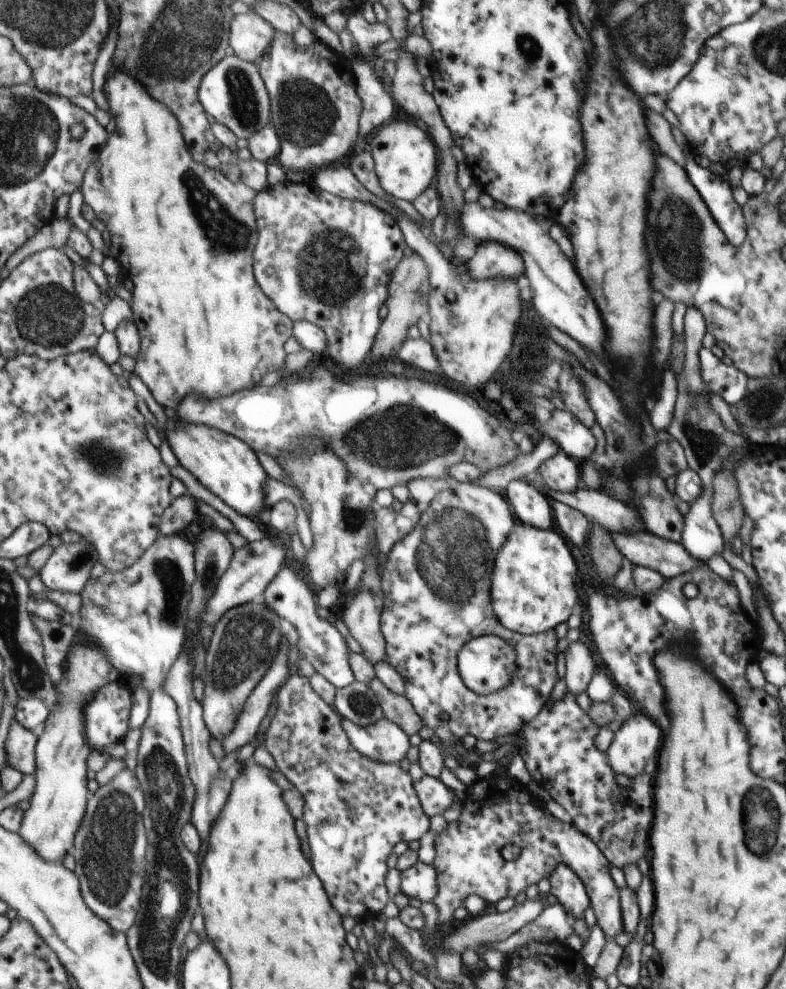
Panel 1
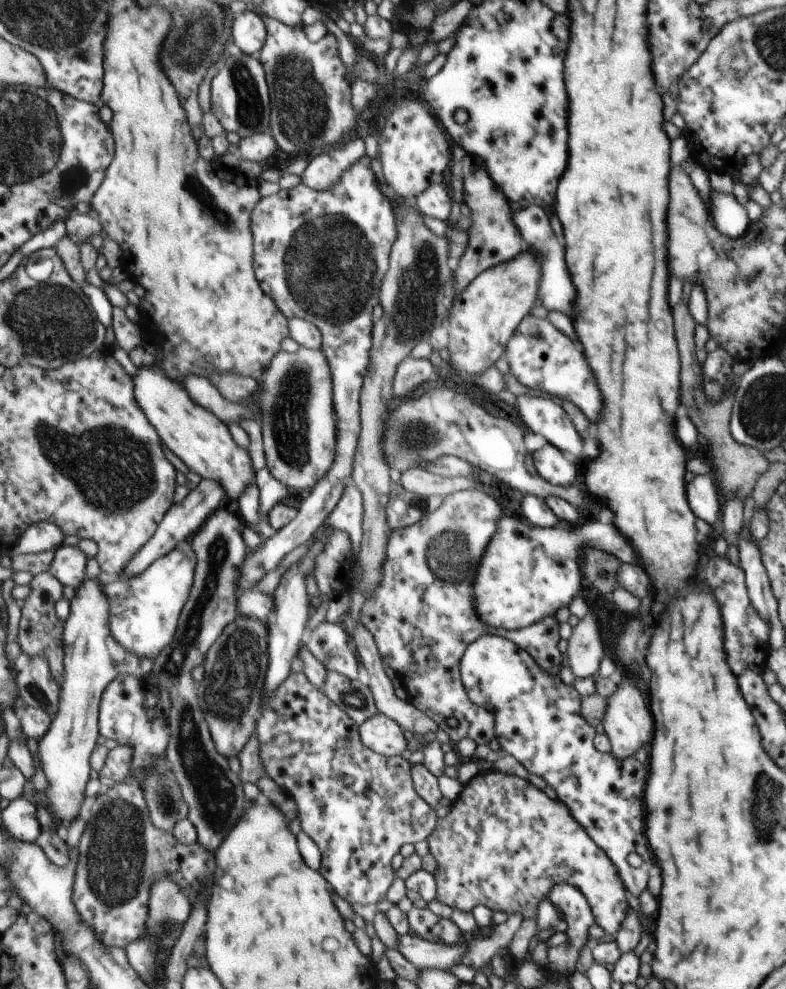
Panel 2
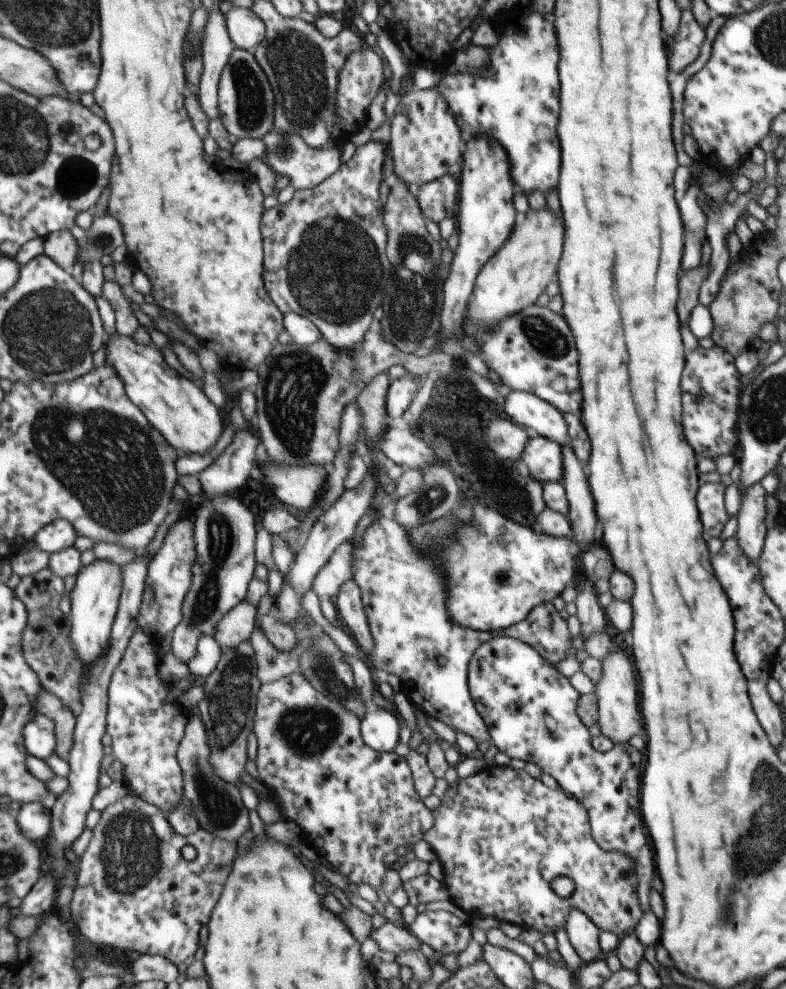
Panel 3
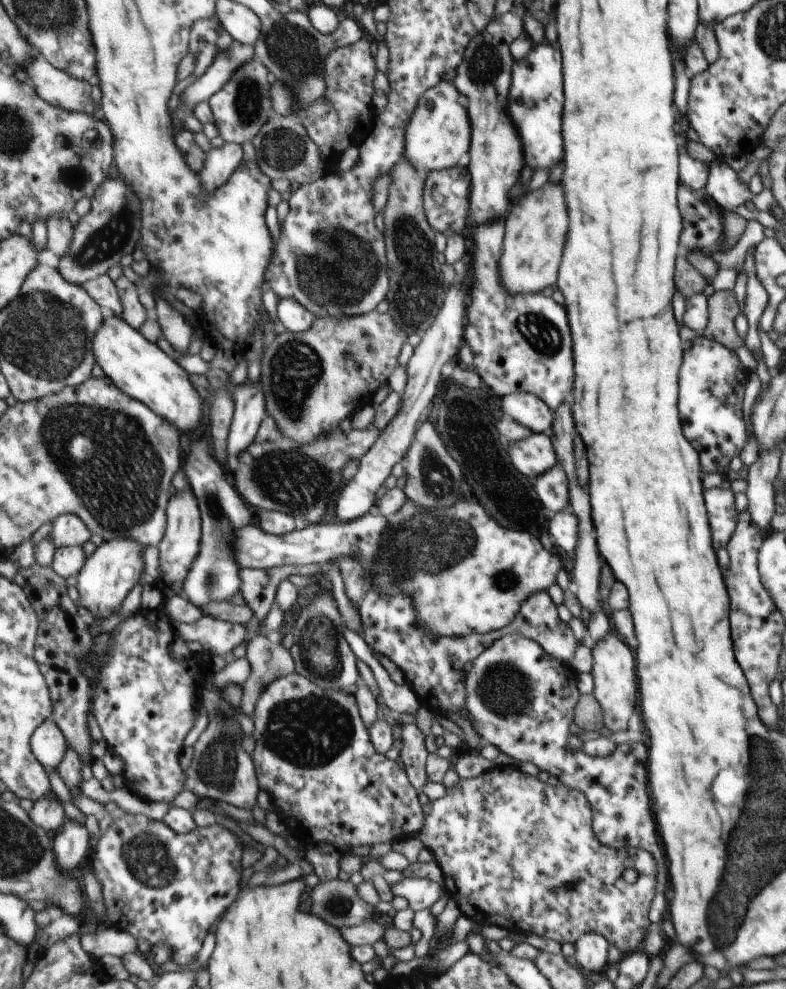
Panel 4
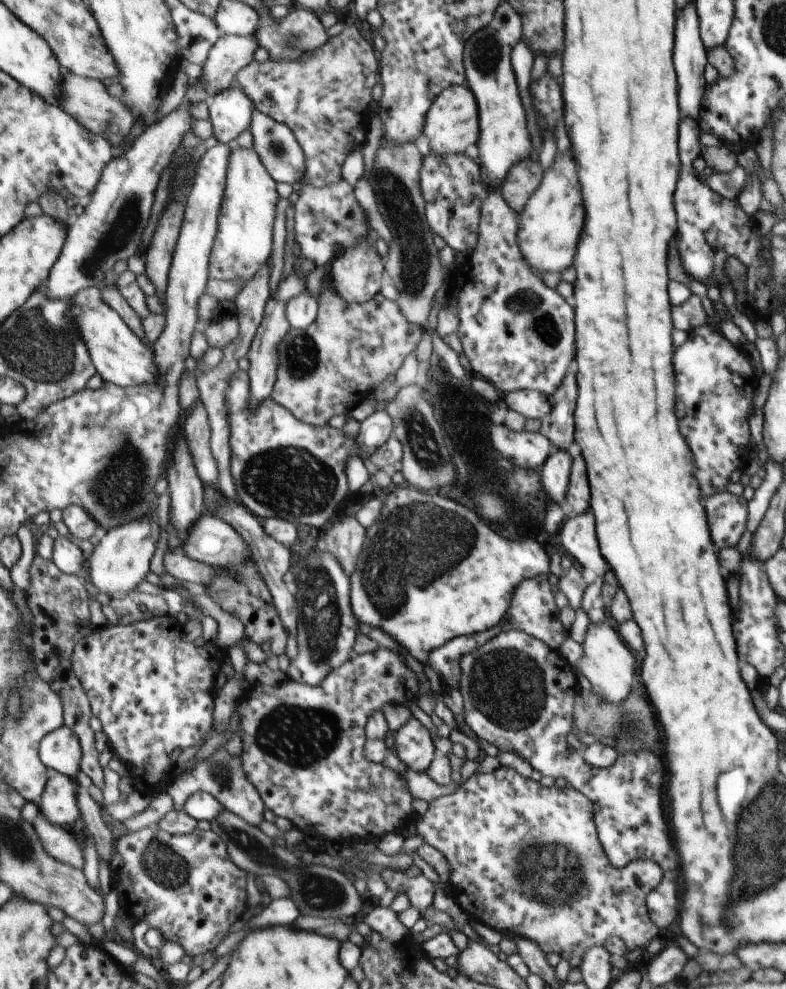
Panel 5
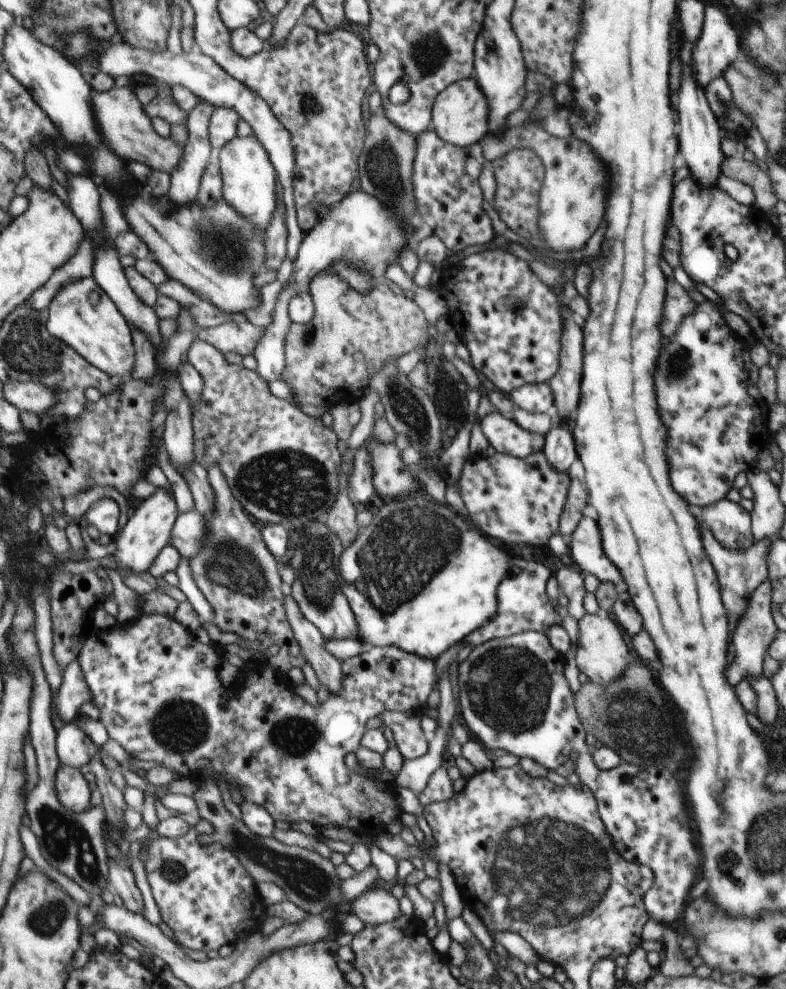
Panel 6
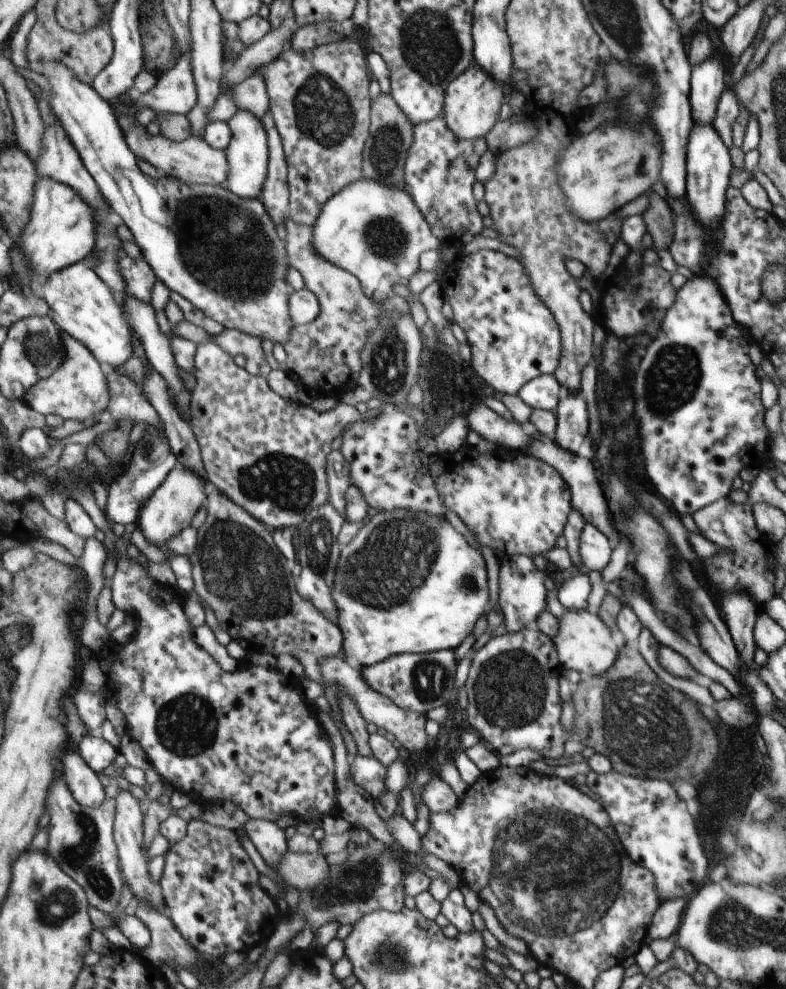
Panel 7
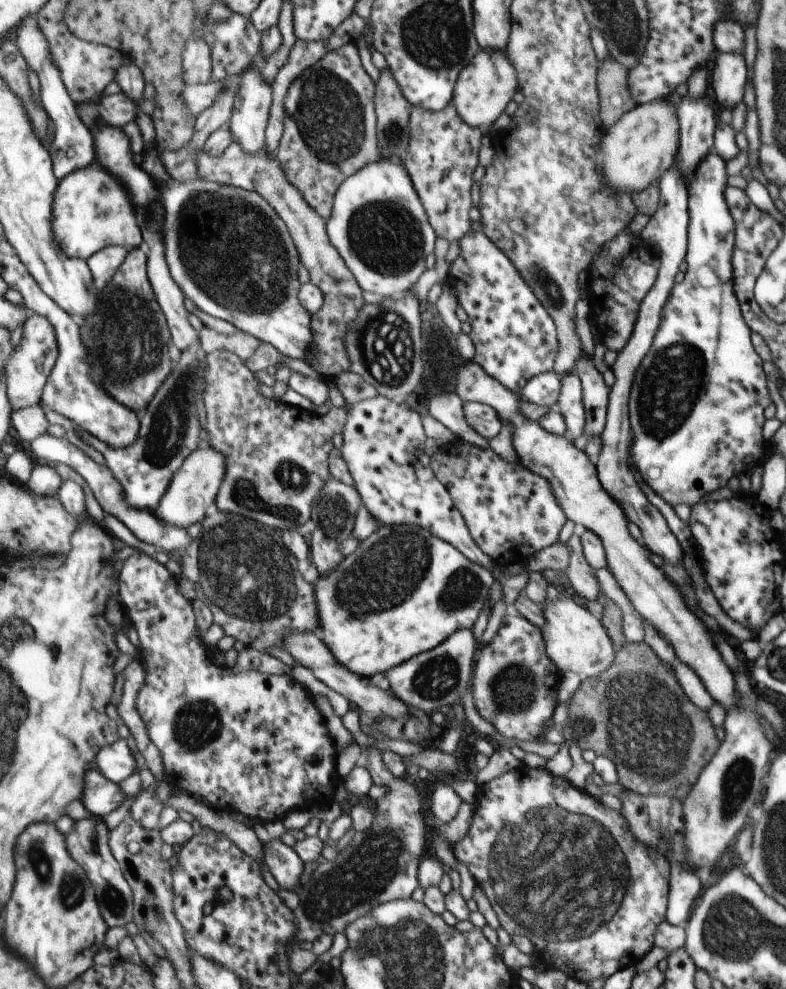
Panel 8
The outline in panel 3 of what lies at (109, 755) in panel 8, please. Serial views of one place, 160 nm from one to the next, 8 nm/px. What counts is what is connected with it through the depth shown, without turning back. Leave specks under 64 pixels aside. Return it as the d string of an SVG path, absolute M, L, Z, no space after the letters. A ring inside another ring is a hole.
M35 714L35 718L23 730L28 754L40 760L53 756L58 748L56 724L43 714Z

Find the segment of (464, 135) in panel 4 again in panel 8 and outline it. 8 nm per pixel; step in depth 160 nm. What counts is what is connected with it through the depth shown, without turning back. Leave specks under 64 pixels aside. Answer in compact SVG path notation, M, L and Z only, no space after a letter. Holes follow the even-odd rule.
M483 49L477 56L471 58L469 64L461 70L453 90L451 104L470 127L487 128L489 124L505 110L505 104L511 100L511 96L517 90L517 81L515 80L515 66L512 65L511 58L507 56L507 50L501 49Z

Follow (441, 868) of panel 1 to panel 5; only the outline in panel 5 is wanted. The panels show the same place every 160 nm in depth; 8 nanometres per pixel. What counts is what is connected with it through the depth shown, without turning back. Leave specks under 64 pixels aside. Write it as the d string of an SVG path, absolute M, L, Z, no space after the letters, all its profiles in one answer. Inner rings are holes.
M499 766L493 772L473 773L460 784L453 794L440 796L428 802L423 817L416 823L416 834L423 836L425 843L430 844L443 854L449 867L448 896L465 912L467 918L475 919L497 930L503 936L523 937L534 942L547 952L556 952L559 958L566 960L570 968L578 968L584 953L592 947L604 947L608 952L617 956L625 956L627 952L643 946L658 935L658 927L650 920L646 908L646 896L662 881L662 868L651 860L631 860L623 867L613 867L609 864L605 851L600 845L595 832L593 820L593 805L581 791L575 787L557 788L543 787L539 781L524 778L513 768Z

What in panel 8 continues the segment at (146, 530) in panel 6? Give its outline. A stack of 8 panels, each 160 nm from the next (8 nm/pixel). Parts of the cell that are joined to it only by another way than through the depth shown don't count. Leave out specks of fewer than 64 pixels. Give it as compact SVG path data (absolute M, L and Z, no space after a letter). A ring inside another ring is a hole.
M201 446L193 451L174 474L167 492L158 504L155 514L166 525L188 529L202 522L210 514L218 500L218 494L228 474L228 458L223 451L213 446Z

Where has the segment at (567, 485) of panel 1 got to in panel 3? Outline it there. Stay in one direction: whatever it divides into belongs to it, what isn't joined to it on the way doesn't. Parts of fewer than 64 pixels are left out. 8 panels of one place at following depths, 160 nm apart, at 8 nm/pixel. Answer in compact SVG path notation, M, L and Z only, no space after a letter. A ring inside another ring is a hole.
M535 436L527 442L521 462L527 466L531 478L547 482L559 482L563 476L562 451L555 442Z

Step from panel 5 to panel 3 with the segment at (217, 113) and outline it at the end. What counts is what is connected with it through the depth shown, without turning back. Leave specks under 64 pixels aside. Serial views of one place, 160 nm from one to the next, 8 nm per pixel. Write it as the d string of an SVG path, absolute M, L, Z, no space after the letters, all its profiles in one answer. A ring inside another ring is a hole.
M236 49L231 54L220 79L218 98L222 123L238 139L263 139L274 130L274 90L254 52Z

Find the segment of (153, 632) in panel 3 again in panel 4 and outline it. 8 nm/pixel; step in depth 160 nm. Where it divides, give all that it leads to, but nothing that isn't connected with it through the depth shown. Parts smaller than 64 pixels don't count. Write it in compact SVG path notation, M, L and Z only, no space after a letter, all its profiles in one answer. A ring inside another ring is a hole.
M191 489L179 490L171 498L171 504L168 506L168 526L166 537L158 545L160 550L161 578L162 584L165 584L177 595L184 590L184 584L189 577L190 571L198 558L200 547L202 546L202 514L199 510L197 496Z

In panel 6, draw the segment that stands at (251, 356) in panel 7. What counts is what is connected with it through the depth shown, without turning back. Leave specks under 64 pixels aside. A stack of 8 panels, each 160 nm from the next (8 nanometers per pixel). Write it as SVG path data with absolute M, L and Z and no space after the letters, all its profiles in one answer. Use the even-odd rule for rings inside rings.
M227 322L212 328L199 328L198 339L215 346L223 354L237 353L242 357L254 355L257 344L265 334L265 327L251 322Z

